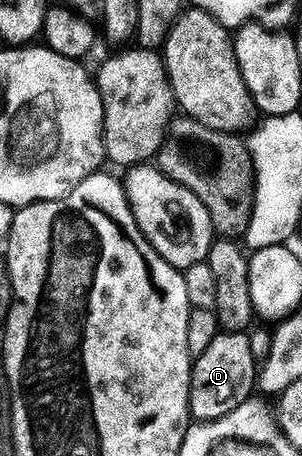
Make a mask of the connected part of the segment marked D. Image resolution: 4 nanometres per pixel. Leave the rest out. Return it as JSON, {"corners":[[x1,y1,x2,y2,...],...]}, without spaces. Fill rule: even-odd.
{"corners":[[220,331,212,344,205,349,204,355,193,358,190,370,190,415,195,422,214,421,232,411,240,403,251,400,256,389,256,360,252,355,252,343,249,332,227,333]]}

